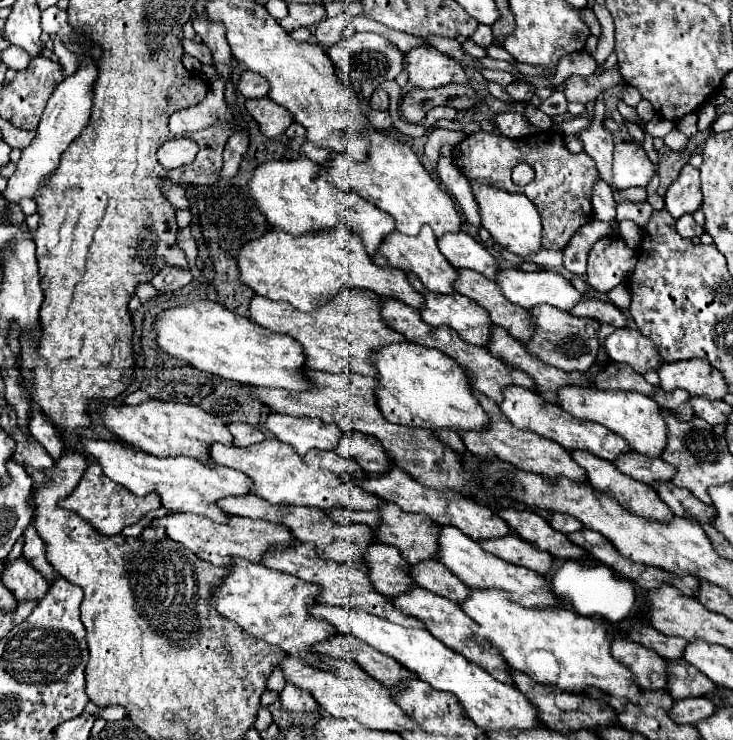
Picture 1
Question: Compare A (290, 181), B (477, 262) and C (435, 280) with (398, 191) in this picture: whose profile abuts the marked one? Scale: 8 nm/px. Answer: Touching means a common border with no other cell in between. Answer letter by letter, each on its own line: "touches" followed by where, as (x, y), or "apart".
A: touches (376, 206)
B: touches (448, 232)
C: touches (418, 232)

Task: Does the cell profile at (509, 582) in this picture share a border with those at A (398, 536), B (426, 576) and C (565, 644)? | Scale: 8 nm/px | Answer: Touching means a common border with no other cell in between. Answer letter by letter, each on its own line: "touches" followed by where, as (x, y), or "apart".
A: touches (437, 541)
B: touches (452, 572)
C: touches (515, 600)

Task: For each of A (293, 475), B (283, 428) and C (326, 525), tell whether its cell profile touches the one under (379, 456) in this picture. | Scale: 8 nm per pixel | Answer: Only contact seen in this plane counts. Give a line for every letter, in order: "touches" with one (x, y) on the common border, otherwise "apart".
A: touches (352, 461)
B: touches (338, 440)
C: apart

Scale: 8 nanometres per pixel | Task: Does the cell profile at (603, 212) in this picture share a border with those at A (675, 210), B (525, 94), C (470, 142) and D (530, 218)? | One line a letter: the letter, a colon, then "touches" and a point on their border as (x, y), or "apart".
A: apart
B: apart
C: touches (590, 197)
D: apart

